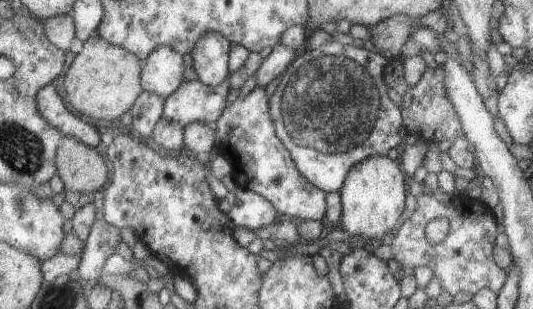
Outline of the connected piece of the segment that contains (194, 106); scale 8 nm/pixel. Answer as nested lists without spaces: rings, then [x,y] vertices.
[[[188,80],[179,92],[167,99],[163,117],[178,121],[184,127],[208,122],[217,125],[230,105],[230,91],[233,83],[211,87],[202,80]]]

